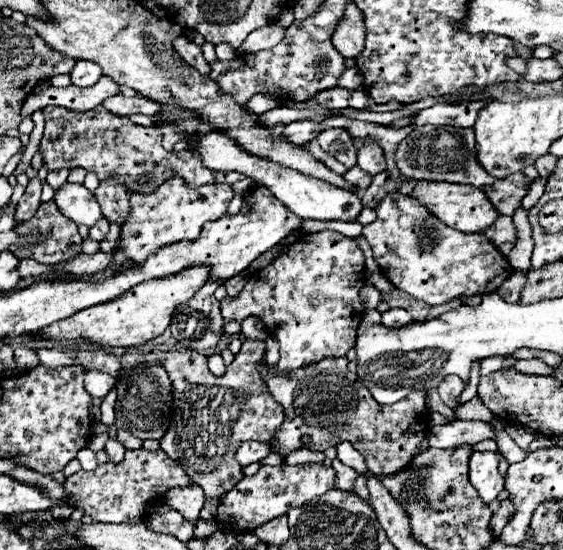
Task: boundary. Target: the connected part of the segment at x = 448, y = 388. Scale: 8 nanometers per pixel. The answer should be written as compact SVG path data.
M449 375L449 377L445 377L445 379L439 383L437 389L439 389L439 395L441 395L443 403L445 403L447 407L455 409L455 407L457 407L457 397L459 397L461 391L465 389L465 381L463 381L461 377L457 377L457 375Z

